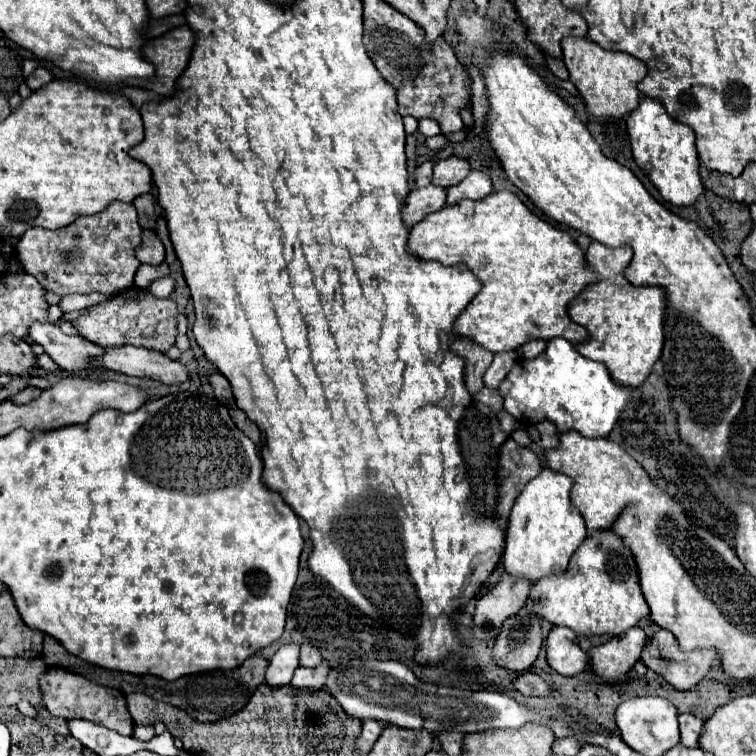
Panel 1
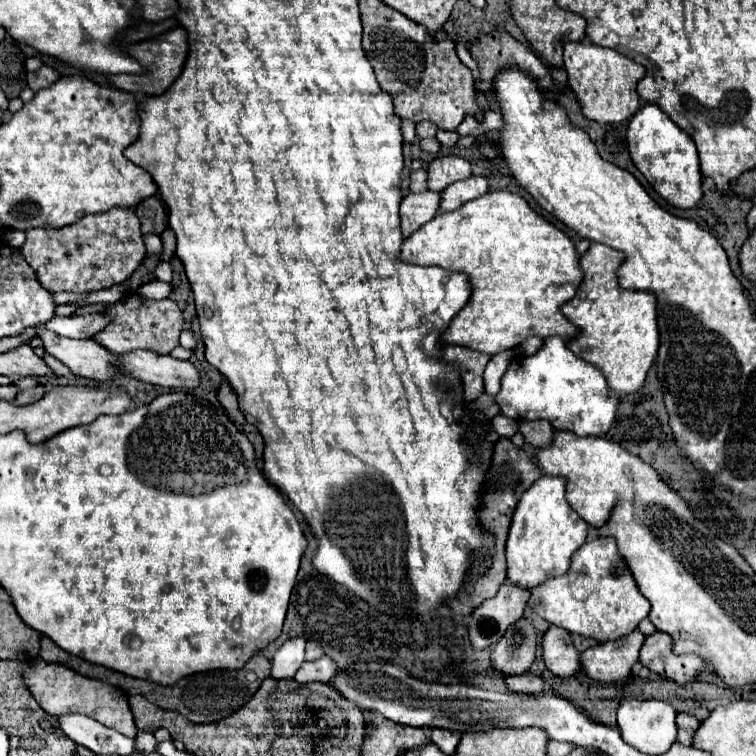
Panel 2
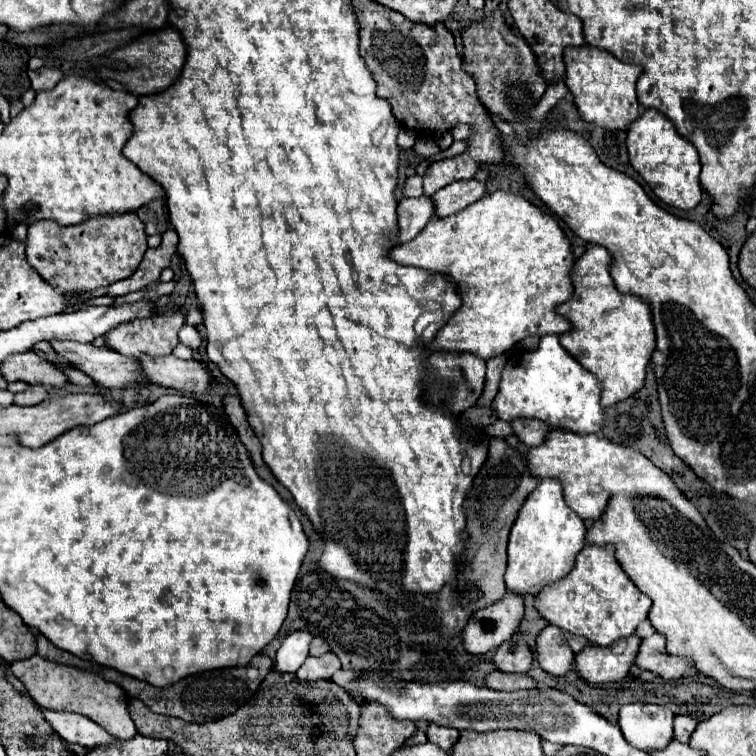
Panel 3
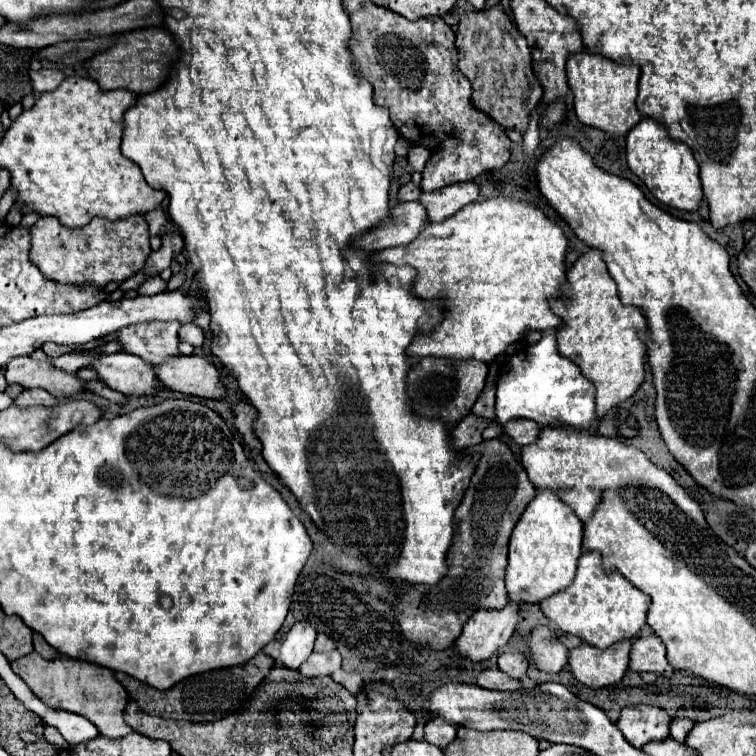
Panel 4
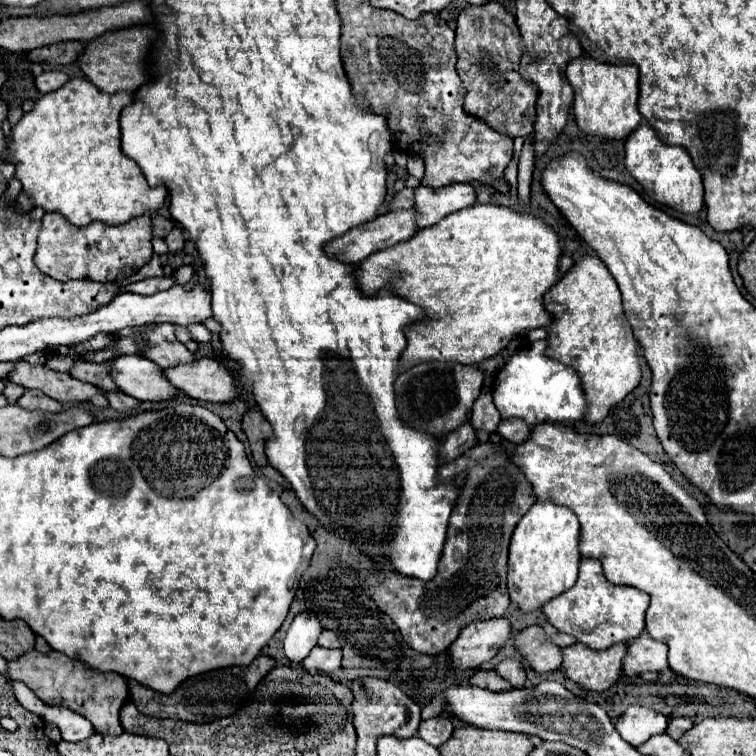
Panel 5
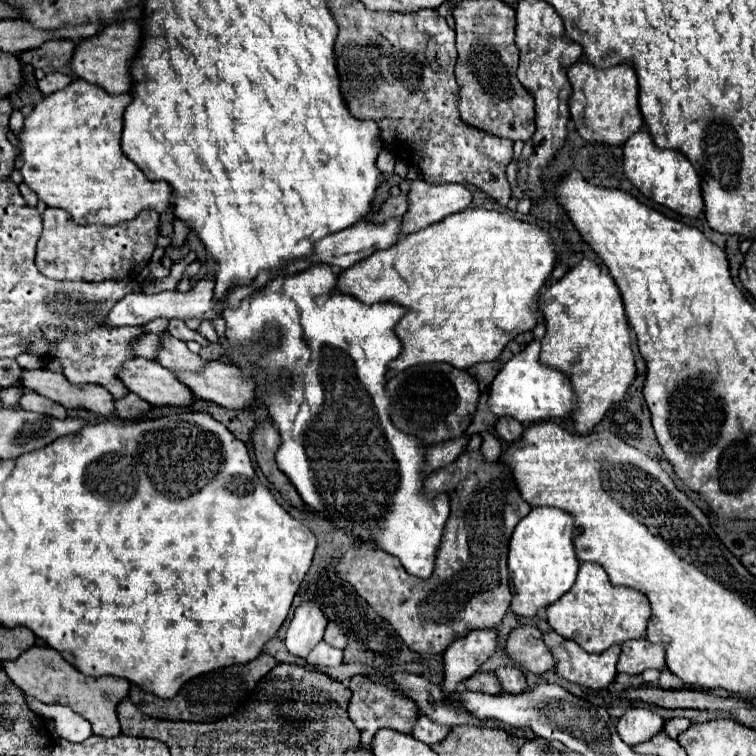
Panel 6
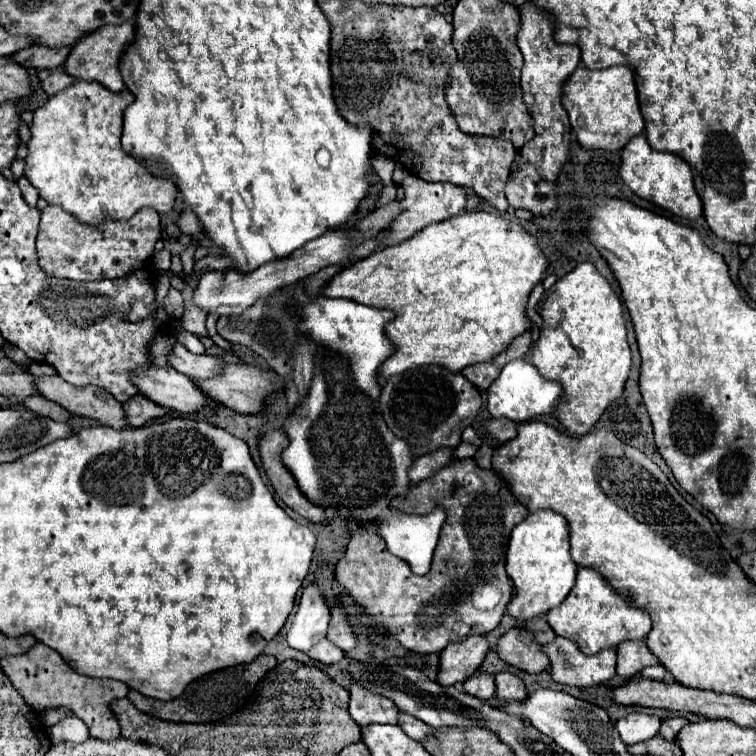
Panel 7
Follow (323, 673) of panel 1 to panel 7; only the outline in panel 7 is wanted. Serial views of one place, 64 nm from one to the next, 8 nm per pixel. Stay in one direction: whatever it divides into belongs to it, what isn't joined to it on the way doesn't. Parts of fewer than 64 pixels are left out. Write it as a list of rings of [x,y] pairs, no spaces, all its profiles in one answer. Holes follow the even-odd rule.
[[[324,638],[308,650],[308,656],[316,662],[322,662],[322,664],[336,664],[344,658],[344,652],[340,648],[336,648],[330,640]]]

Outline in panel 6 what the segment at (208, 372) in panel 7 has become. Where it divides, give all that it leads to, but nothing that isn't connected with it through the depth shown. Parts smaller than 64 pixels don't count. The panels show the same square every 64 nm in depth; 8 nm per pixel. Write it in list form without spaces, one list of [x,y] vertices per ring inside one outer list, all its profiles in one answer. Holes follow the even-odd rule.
[[[164,332],[162,344],[160,344],[160,356],[158,362],[174,372],[196,372],[204,368],[206,360],[200,358],[200,354],[194,354],[188,350],[186,342],[172,338],[168,332]]]

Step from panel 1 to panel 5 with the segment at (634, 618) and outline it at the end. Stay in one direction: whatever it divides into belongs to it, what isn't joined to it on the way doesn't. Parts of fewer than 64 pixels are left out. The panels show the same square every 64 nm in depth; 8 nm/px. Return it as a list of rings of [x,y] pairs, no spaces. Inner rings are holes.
[[[582,558],[576,584],[564,594],[542,606],[548,622],[564,634],[574,636],[578,642],[592,650],[606,650],[616,642],[628,642],[644,632],[644,614],[650,596],[632,586],[610,584],[602,572],[600,560]]]

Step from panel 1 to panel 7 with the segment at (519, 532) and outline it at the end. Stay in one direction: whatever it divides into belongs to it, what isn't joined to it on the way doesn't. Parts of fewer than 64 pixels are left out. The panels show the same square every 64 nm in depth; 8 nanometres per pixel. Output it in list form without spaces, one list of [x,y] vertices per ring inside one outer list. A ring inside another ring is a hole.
[[[552,510],[532,512],[510,534],[506,552],[506,572],[514,584],[514,594],[506,612],[522,622],[550,612],[552,608],[560,606],[572,590],[576,570],[578,566],[570,558],[566,518]]]

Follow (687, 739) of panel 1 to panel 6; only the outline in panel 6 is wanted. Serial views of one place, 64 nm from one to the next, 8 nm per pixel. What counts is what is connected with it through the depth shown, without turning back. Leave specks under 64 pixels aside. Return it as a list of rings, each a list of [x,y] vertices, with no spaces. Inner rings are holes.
[[[672,718],[672,720],[666,720],[664,722],[664,730],[672,738],[678,738],[678,734],[682,734],[688,726],[690,726],[690,720],[686,720],[686,718]]]

